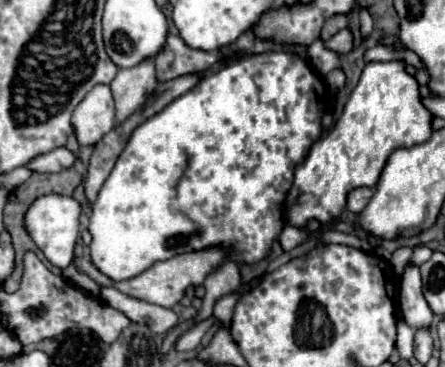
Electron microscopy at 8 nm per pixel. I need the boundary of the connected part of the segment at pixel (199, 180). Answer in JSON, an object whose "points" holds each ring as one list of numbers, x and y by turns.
{"points":[[266,51,266,53,258,53,258,55,238,57,234,63,226,65,226,69,214,73,214,77,204,77,190,93,184,93,182,97,174,99,166,109,162,109,160,113,150,117,138,129,134,129,126,149,118,157,110,177,102,185,102,189,92,205,88,231,92,235,90,257,92,257,94,265,98,265,98,269,102,269,102,273,106,273,108,277,114,277,114,281,124,281,126,277,134,277,134,275,142,273,142,269,148,269,154,261,166,261,174,255,202,251,208,247,220,247,226,251,228,261,236,261,236,263,244,263,244,265,254,265,254,263,260,263,262,259,266,259,272,251,272,243,278,239,278,235,282,233,282,229,286,225,284,211,286,211,286,197,292,187,294,169,298,163,302,163,308,157,312,143,318,141,318,137,322,133,320,97,322,97,322,81,300,55,288,53,288,51]]}

